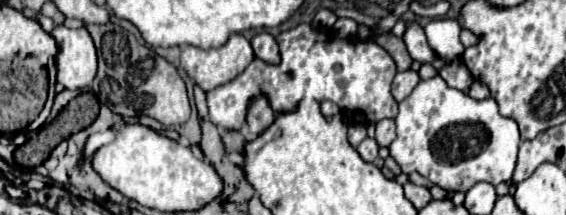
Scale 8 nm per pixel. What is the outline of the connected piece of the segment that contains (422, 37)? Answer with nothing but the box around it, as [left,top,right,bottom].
[402,22,434,64]

